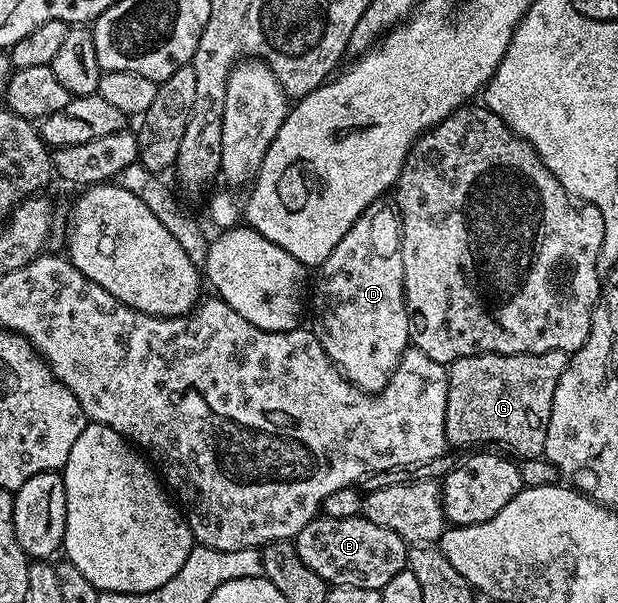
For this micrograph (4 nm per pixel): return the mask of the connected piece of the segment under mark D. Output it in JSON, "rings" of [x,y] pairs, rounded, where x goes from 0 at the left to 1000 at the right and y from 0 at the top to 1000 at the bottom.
{"rings":[[[615,332],[604,337],[552,391],[545,411],[508,449],[506,473],[500,481],[500,546],[510,562],[526,577],[526,590],[557,627],[581,647],[605,657],[623,643],[633,620],[642,610],[649,590],[662,579],[665,552],[659,499],[652,489],[652,439],[649,438],[649,398],[652,371],[646,367],[641,337]]]}

